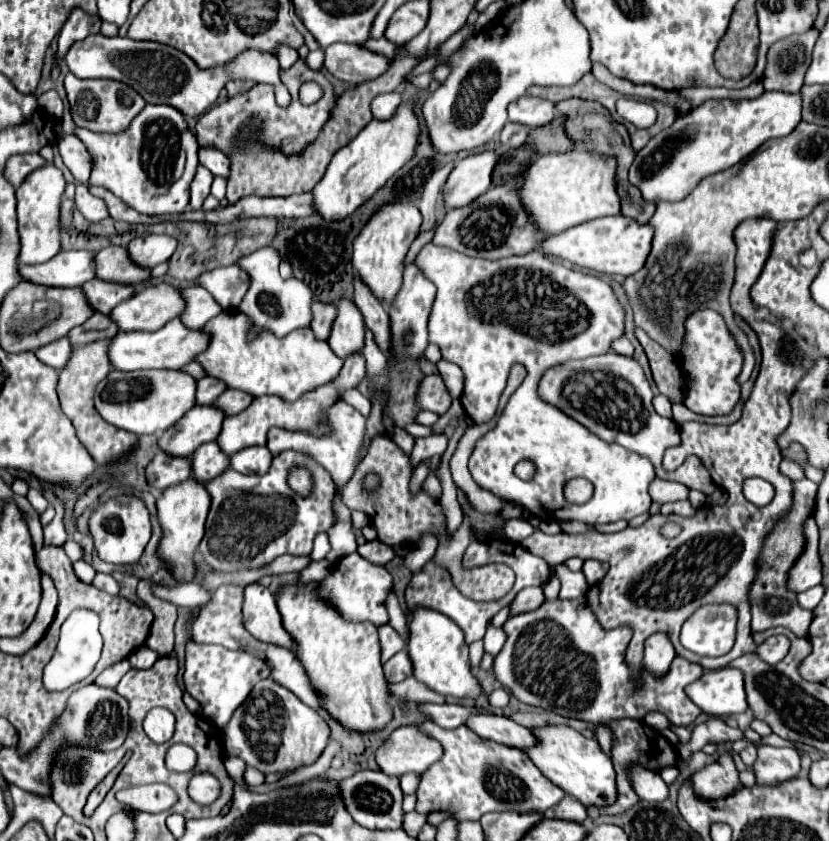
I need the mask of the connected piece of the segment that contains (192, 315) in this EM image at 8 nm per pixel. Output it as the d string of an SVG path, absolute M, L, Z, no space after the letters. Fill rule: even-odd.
M181 287L179 291L181 297L185 297L185 313L179 317L183 325L190 329L201 329L209 319L219 315L221 307L217 301L213 301L213 297L209 297L209 293L205 293L203 287Z

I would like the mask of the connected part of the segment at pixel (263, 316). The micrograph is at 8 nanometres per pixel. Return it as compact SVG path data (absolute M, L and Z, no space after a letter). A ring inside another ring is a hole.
M269 247L257 249L249 257L241 257L237 265L241 267L241 271L249 275L249 289L237 307L237 311L245 313L253 325L253 329L249 329L249 341L253 341L253 337L257 337L257 333L263 333L263 331L271 331L277 337L285 337L293 329L307 327L311 323L313 293L309 285L305 285L303 281L295 277L281 279L277 271L277 251L275 249L269 249Z

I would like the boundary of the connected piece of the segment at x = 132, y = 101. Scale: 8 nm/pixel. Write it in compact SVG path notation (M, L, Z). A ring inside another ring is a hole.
M71 73L65 77L65 91L71 103L71 115L77 127L85 127L91 131L107 131L119 133L129 127L129 121L145 107L143 97L133 91L129 85L111 79L79 79Z

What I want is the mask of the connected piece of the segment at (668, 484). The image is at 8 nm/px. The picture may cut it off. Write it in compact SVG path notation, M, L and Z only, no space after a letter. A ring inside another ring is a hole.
M655 477L649 485L649 495L655 503L663 505L663 503L671 503L671 501L677 501L677 499L685 499L685 485L677 485L675 481L661 481L659 477Z

